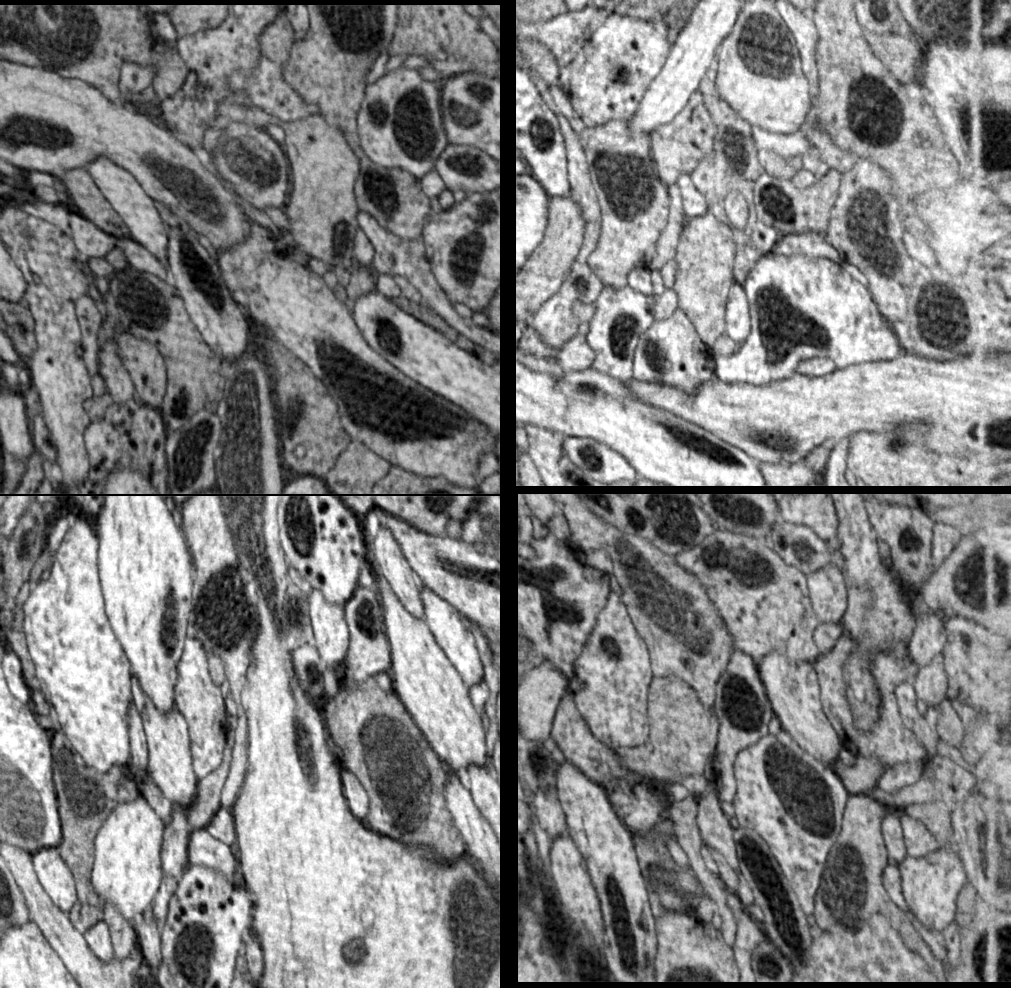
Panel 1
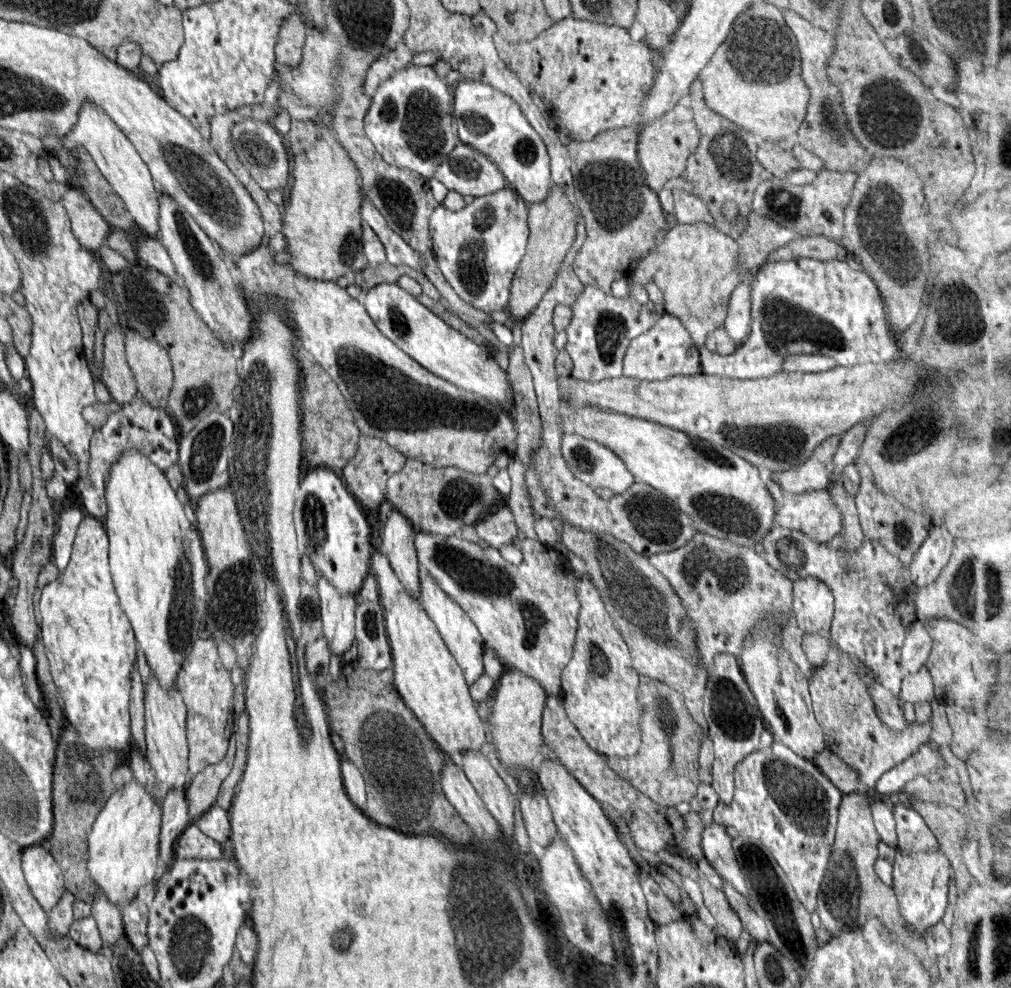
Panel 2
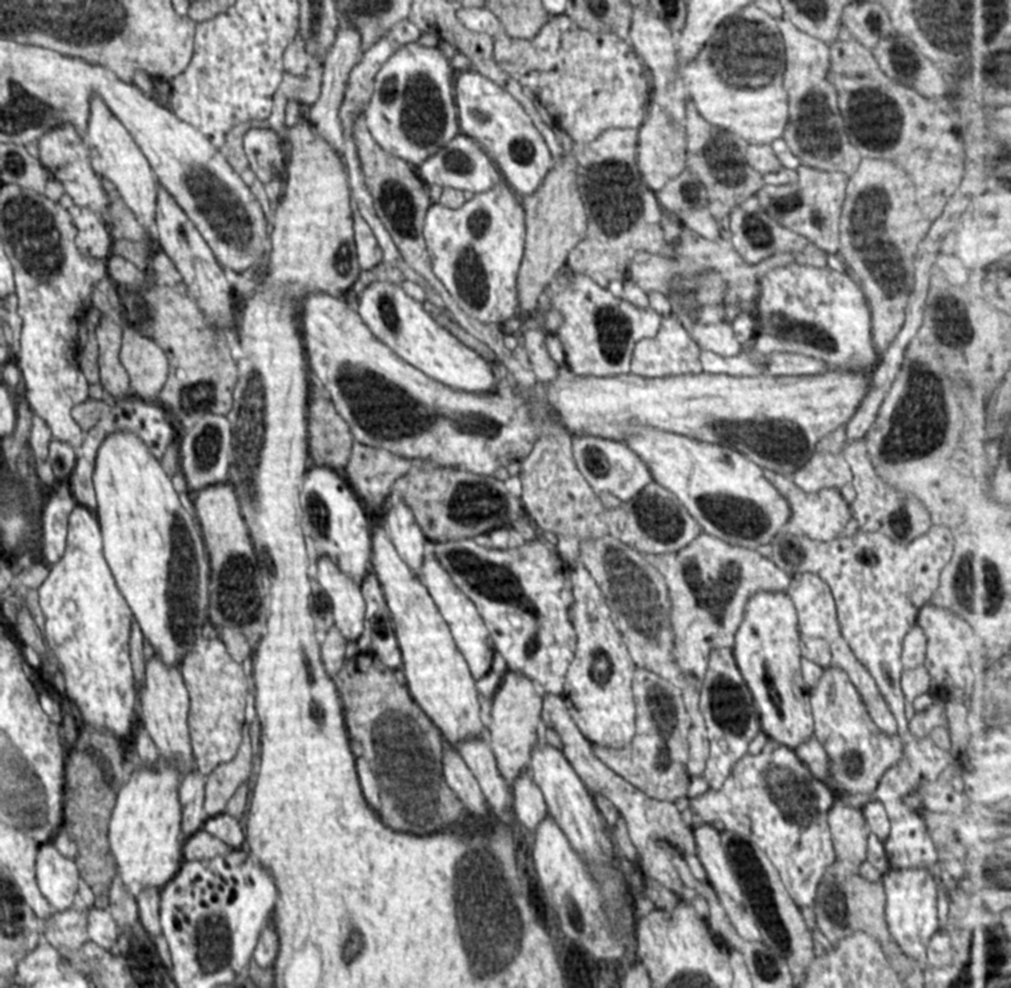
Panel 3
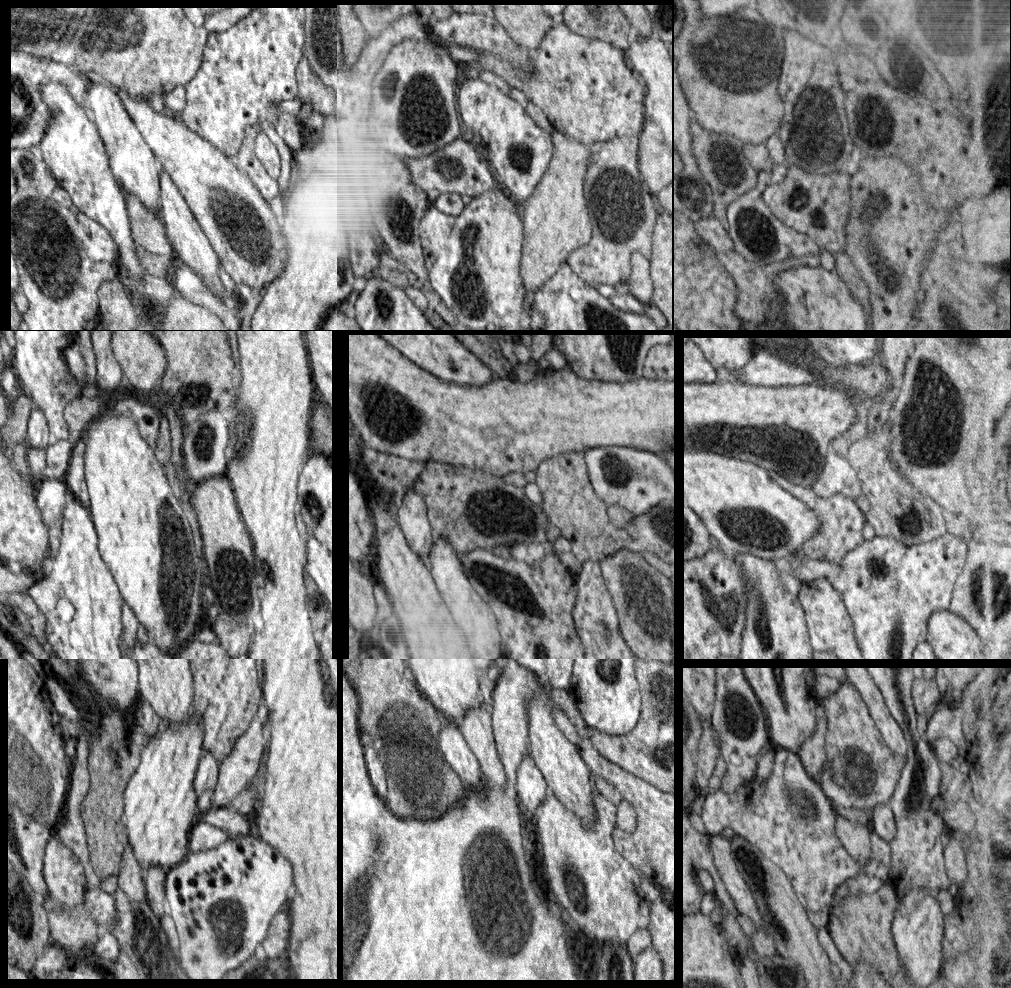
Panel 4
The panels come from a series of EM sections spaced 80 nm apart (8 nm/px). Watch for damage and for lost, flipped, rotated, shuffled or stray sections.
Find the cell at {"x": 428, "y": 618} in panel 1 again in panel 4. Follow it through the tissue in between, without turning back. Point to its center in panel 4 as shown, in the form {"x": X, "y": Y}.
{"x": 475, "y": 618}

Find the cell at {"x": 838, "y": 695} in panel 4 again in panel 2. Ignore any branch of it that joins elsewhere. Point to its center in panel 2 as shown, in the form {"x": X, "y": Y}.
{"x": 841, "y": 702}

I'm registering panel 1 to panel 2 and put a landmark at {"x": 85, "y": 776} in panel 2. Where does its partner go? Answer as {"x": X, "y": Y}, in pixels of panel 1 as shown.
{"x": 87, "y": 778}

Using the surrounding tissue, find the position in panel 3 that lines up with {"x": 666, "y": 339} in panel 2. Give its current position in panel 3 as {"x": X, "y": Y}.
{"x": 668, "y": 339}

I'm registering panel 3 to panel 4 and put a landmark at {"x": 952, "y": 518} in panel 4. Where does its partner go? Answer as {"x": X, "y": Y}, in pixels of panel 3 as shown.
{"x": 942, "y": 510}

